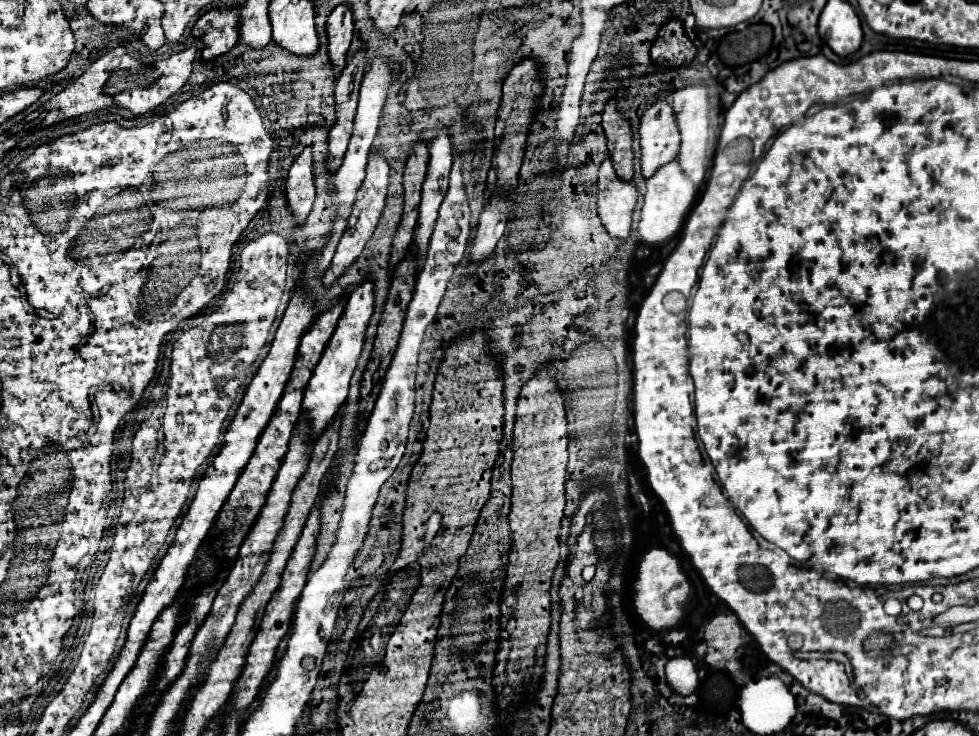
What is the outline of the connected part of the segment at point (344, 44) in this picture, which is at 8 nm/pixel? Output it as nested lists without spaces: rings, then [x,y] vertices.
[[[338,5],[326,21],[326,31],[328,31],[328,57],[334,65],[336,75],[346,65],[346,51],[352,41],[352,31],[354,31],[354,13],[350,5]]]

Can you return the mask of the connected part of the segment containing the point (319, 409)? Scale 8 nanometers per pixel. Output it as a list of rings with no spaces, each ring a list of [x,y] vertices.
[[[368,275],[356,289],[354,293],[350,293],[350,299],[344,307],[344,313],[336,325],[336,331],[332,333],[322,359],[318,361],[312,379],[306,385],[304,391],[304,401],[302,401],[302,409],[308,411],[308,417],[312,421],[312,433],[314,437],[318,437],[328,423],[332,421],[332,417],[336,415],[338,407],[346,401],[348,395],[348,387],[350,387],[350,379],[356,371],[358,359],[362,355],[362,347],[364,347],[364,337],[366,337],[366,329],[370,323],[370,317],[374,313],[374,281]]]

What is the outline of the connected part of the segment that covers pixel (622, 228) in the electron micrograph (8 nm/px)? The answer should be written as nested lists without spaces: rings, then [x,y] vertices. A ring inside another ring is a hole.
[[[608,155],[602,161],[598,173],[598,215],[612,237],[616,239],[628,237],[636,197],[638,197],[636,185],[616,175],[614,163]]]

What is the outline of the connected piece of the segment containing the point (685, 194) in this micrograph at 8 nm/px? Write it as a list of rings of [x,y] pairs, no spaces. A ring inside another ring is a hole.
[[[672,159],[672,163],[662,165],[652,177],[646,179],[646,195],[644,195],[644,207],[642,207],[642,219],[638,225],[640,239],[648,245],[658,245],[668,239],[672,239],[684,225],[692,203],[696,195],[696,185],[692,185],[690,177],[680,171],[678,159]]]

